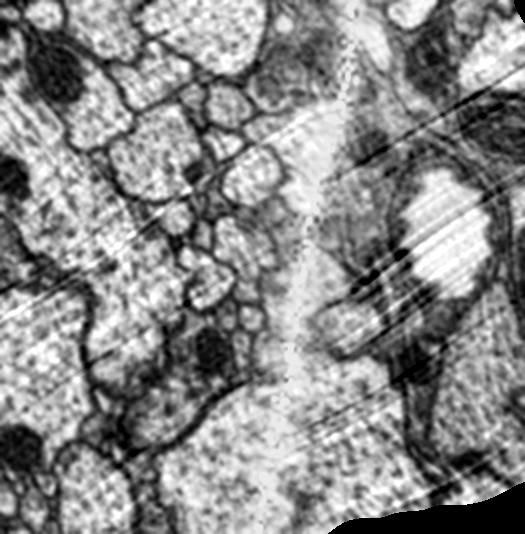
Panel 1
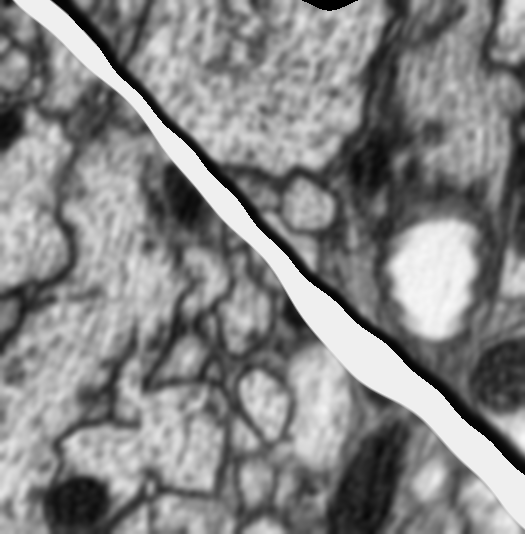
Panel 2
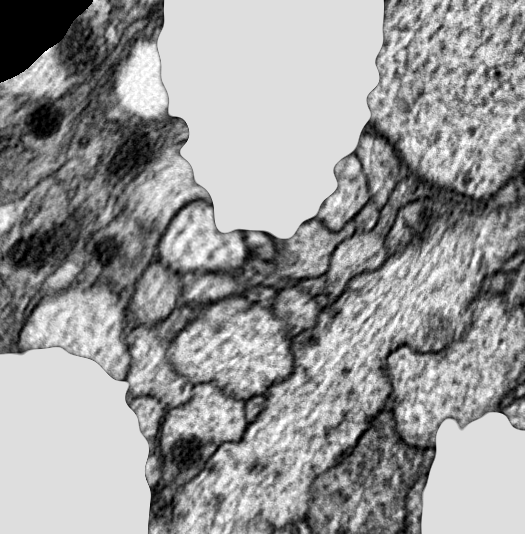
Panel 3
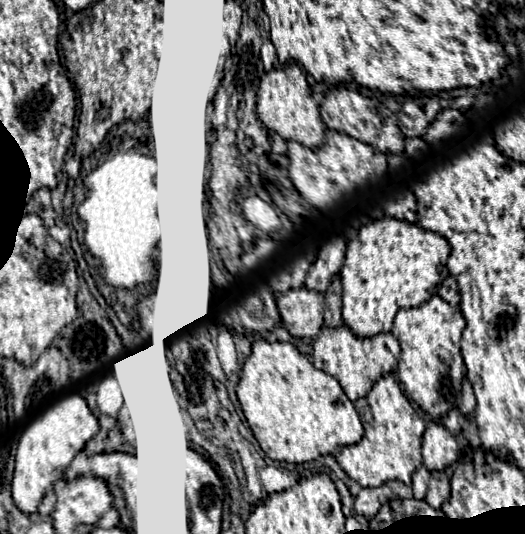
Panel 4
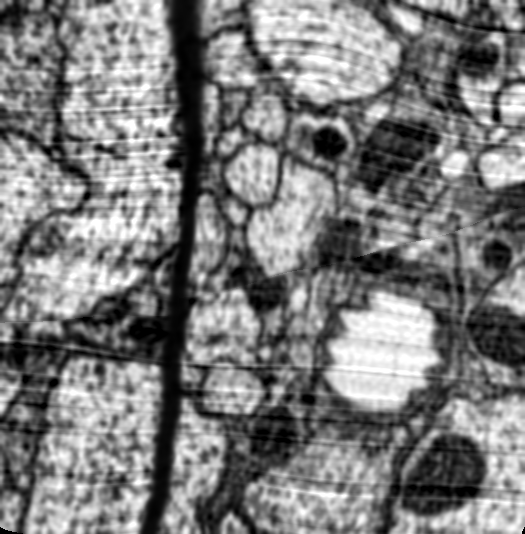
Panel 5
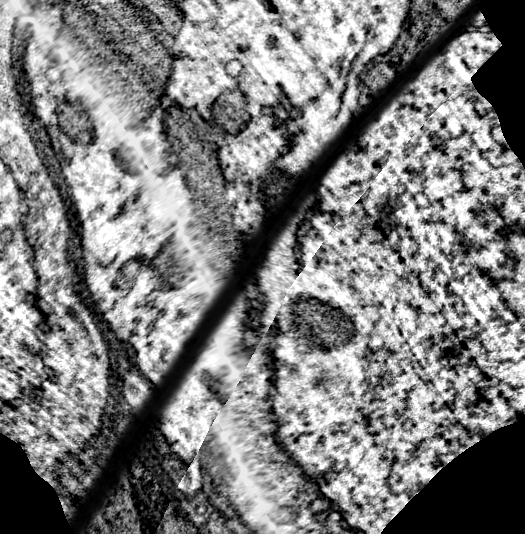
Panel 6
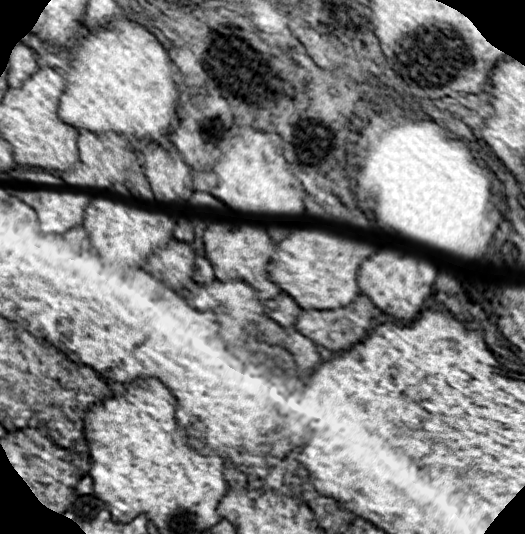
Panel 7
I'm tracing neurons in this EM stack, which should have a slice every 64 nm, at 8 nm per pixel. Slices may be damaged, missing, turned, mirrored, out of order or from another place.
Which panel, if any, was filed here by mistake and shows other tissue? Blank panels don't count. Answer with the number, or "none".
6

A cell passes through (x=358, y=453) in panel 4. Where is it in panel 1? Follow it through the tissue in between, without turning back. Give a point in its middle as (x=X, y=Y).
(x=97, y=6)

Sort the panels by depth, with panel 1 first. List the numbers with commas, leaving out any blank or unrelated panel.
1, 2, 7, 5, 3, 4

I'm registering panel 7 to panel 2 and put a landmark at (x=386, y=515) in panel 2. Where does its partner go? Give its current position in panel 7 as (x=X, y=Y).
(x=242, y=36)

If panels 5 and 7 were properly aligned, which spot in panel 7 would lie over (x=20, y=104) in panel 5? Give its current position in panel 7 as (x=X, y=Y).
(x=64, y=394)

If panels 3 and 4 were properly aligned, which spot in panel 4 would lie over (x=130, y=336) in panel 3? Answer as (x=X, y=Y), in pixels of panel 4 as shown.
(x=316, y=363)

